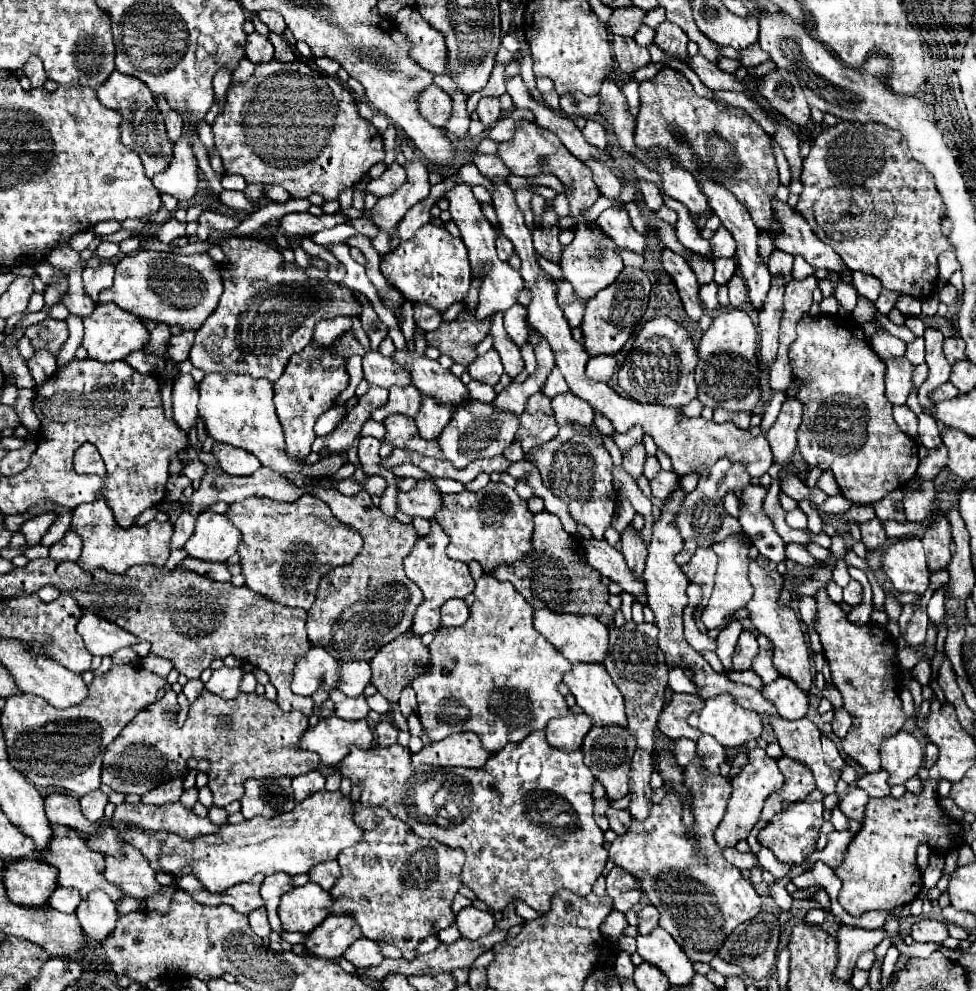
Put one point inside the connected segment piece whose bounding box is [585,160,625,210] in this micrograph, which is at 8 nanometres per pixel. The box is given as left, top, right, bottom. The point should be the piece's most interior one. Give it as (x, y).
(609, 185)

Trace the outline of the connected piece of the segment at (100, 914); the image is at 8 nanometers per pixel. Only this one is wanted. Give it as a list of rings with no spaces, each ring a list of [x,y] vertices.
[[[91,892],[91,896],[79,904],[75,914],[87,936],[97,942],[107,940],[119,920],[117,908],[111,904],[111,900],[107,900],[105,892]]]

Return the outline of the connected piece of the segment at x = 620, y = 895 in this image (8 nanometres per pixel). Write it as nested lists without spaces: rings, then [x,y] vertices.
[[[615,866],[609,874],[607,874],[607,894],[613,898],[615,910],[619,912],[627,912],[631,910],[639,898],[643,896],[641,890],[641,880],[637,876],[633,876],[631,872],[625,872],[623,868]]]

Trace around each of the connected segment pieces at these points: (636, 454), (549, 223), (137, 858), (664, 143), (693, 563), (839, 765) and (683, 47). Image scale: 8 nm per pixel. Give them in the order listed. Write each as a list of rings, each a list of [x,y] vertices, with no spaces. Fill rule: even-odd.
[[[639,444],[639,446],[631,448],[627,454],[623,454],[623,470],[637,482],[643,476],[645,460],[647,460],[645,448]]]
[[[547,202],[545,204],[545,214],[543,214],[543,220],[541,220],[541,230],[533,232],[533,246],[535,246],[537,254],[545,256],[551,262],[559,262],[559,256],[561,256],[557,222],[559,222],[559,218]]]
[[[131,844],[123,848],[123,854],[123,860],[105,856],[105,878],[113,884],[119,884],[123,892],[137,900],[147,900],[149,896],[159,894],[161,884],[157,882],[157,872],[151,868],[147,858]]]
[[[661,68],[655,78],[641,82],[639,94],[641,110],[637,114],[635,130],[635,144],[639,148],[667,150],[675,166],[685,168],[695,178],[707,174],[717,184],[723,184],[731,194],[735,194],[735,198],[749,210],[759,230],[777,230],[779,220],[775,218],[771,206],[771,196],[779,186],[773,138],[743,108],[697,96],[691,82],[673,68]],[[671,124],[681,130],[681,136],[671,132]],[[713,136],[715,147],[711,147]]]
[[[699,548],[691,560],[687,564],[681,566],[683,574],[687,576],[689,582],[695,582],[701,586],[703,590],[702,602],[698,607],[698,611],[694,613],[694,618],[699,620],[703,608],[707,605],[711,590],[713,590],[713,576],[715,576],[715,568],[717,568],[717,556],[711,548]]]
[[[825,734],[821,736],[821,742],[823,742],[823,758],[825,758],[825,764],[831,766],[831,768],[837,768],[837,770],[843,770],[845,768],[845,760],[841,758],[837,746]]]
[[[663,22],[657,26],[657,36],[655,36],[655,44],[659,46],[659,50],[663,50],[669,56],[679,56],[679,60],[687,60],[687,34],[671,24],[671,22]]]

